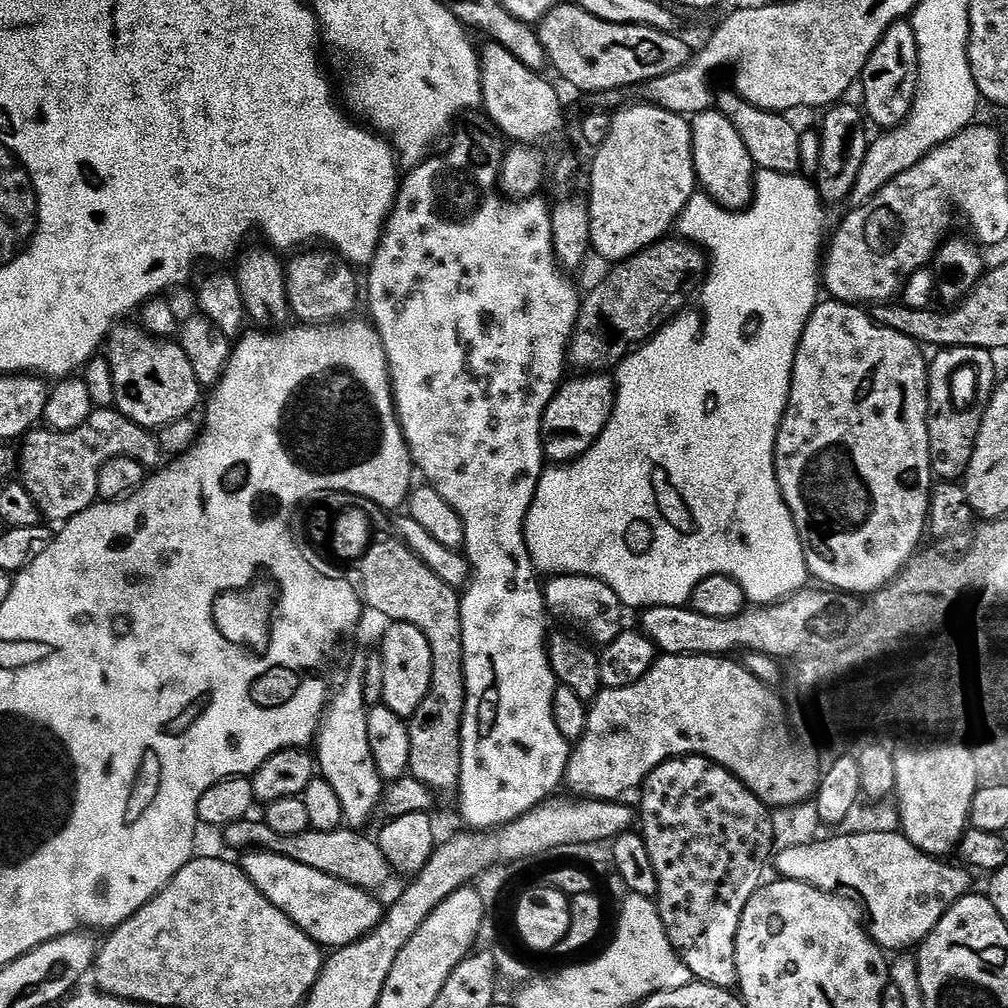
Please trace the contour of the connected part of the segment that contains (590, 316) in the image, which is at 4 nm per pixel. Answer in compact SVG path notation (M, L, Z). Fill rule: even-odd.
M665 238L655 244L650 245L648 248L643 248L637 256L630 257L629 260L619 261L615 265L616 268L604 281L601 282L597 288L592 288L588 292L588 297L585 295L580 302L580 313L576 319L576 325L572 331L572 341L568 344L568 359L567 363L572 364L577 368L576 372L580 374L608 374L613 370L619 368L620 363L627 358L631 352L636 351L641 344L652 339L669 320L673 319L677 314L684 311L685 308L689 307L690 301L693 299L694 293L701 287L702 281L706 276L706 256L703 251L697 245L691 242L685 242L683 239Z

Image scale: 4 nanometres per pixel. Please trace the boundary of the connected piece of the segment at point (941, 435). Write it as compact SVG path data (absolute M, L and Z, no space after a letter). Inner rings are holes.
M941 348L935 353L936 357L931 357L930 363L928 365L928 437L930 438L930 458L932 459L932 475L937 481L940 482L956 482L959 481L965 474L968 473L968 467L970 466L970 458L974 458L974 442L978 442L978 426L980 425L980 412L974 410L974 412L959 412L956 409L956 404L952 401L952 379L956 376L956 371L959 368L970 368L973 364L981 364L980 368L982 374L980 376L980 381L976 384L976 396L980 399L980 402L986 402L992 397L992 391L995 390L998 383L998 375L996 376L996 362L992 359L993 353L986 348Z

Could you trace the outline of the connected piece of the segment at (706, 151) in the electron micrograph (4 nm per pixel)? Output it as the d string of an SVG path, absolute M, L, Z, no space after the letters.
M716 111L697 112L690 120L692 125L692 161L696 167L696 178L699 187L707 195L713 197L717 204L721 204L722 207L729 210L743 210L751 204L754 195L752 156L748 152L746 142L740 137L740 132L735 123L729 117L727 120L722 113Z

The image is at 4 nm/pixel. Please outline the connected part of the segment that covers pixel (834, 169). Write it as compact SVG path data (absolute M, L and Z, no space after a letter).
M837 102L831 105L823 113L822 123L818 128L820 133L820 165L816 171L814 183L816 189L820 191L820 199L825 202L831 202L831 200L847 201L853 190L856 189L858 174L862 170L862 162L866 162L870 143L869 125L866 123L865 113L859 107L856 109L854 105L848 103Z

